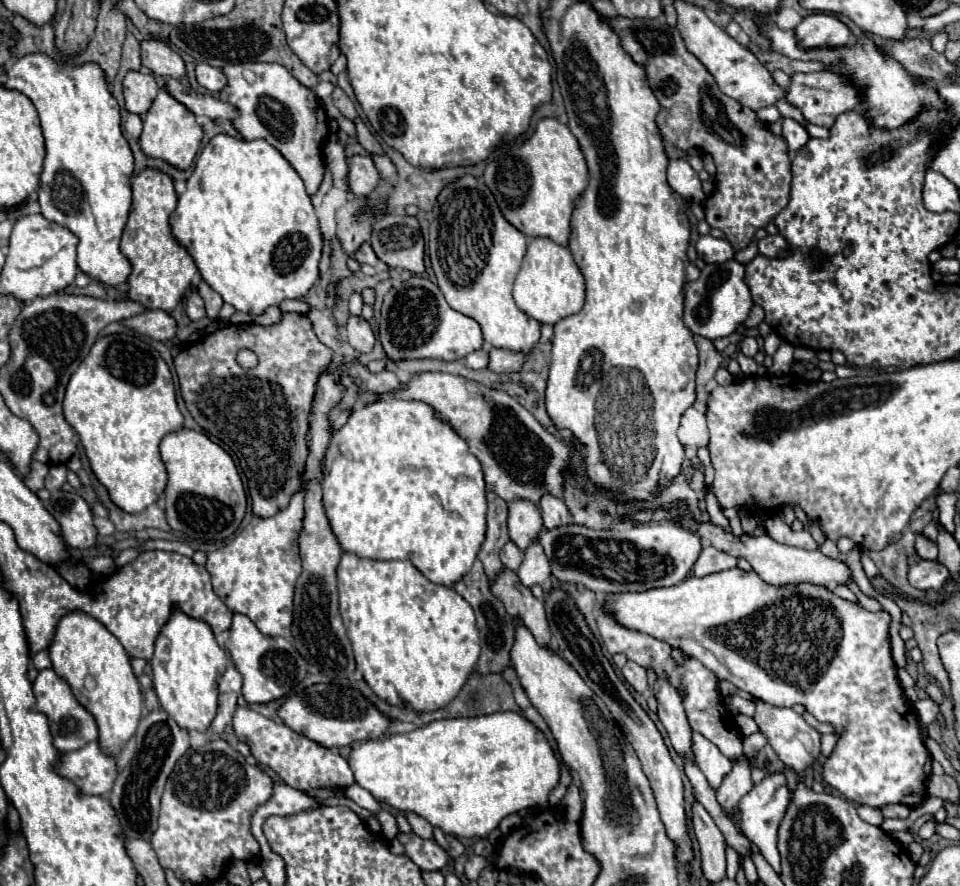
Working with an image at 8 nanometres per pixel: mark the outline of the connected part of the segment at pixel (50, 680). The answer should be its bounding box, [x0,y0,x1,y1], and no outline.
[32,669,98,753]

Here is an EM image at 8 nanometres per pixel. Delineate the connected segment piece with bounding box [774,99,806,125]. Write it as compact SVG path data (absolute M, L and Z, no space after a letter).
M780 99L780 103L774 103L776 107L778 107L778 111L780 111L780 115L782 117L792 117L792 119L796 119L796 121L800 121L802 125L806 125L806 121L804 121L804 117L802 117L802 113L796 109L796 107L792 107L790 103L786 103L784 99Z

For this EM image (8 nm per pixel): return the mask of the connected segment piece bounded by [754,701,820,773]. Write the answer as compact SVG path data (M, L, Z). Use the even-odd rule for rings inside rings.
M756 701L754 721L756 721L760 733L768 739L768 743L772 745L772 749L776 751L776 755L780 757L780 761L786 767L802 773L806 767L812 765L814 757L820 755L820 733L814 727L810 727L802 719L802 715L798 715L796 711L792 711L792 709L780 709L780 707L774 707L770 703Z

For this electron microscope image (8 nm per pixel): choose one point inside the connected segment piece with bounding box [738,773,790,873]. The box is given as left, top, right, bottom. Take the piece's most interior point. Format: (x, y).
(761, 810)

